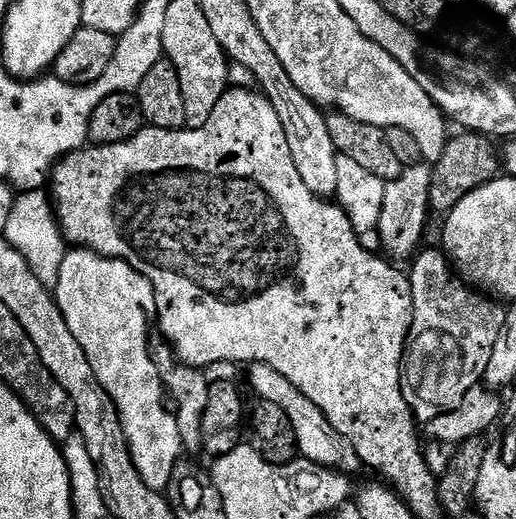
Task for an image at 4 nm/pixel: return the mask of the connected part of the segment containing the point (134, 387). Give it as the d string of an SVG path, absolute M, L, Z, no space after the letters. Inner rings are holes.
M117 266L121 280L129 280L131 296L54 296L73 338L81 342L93 366L93 374L105 386L119 411L121 426L133 458L133 466L147 486L154 492L166 493L173 478L173 470L179 464L185 449L181 442L181 430L177 430L174 411L163 401L165 385L159 376L159 367L155 365L153 352L147 349L147 308L148 312L155 307L155 291L136 268L127 270L126 266ZM87 302L95 302L89 306Z

